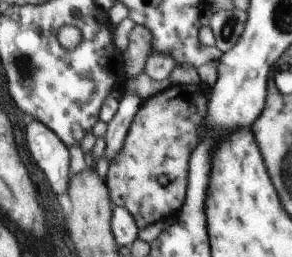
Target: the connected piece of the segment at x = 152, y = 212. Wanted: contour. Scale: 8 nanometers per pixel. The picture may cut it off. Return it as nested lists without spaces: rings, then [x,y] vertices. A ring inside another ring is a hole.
[[[203,82],[195,86],[169,86],[145,100],[127,132],[121,152],[109,164],[107,188],[111,190],[111,200],[115,200],[117,206],[127,208],[139,228],[163,222],[163,218],[171,218],[171,214],[179,214],[183,208],[181,204],[185,204],[189,174],[187,160],[191,160],[191,154],[199,146],[199,128],[203,128],[201,124],[209,106],[209,96],[203,92],[203,86]],[[159,174],[169,178],[167,186],[157,184]]]

